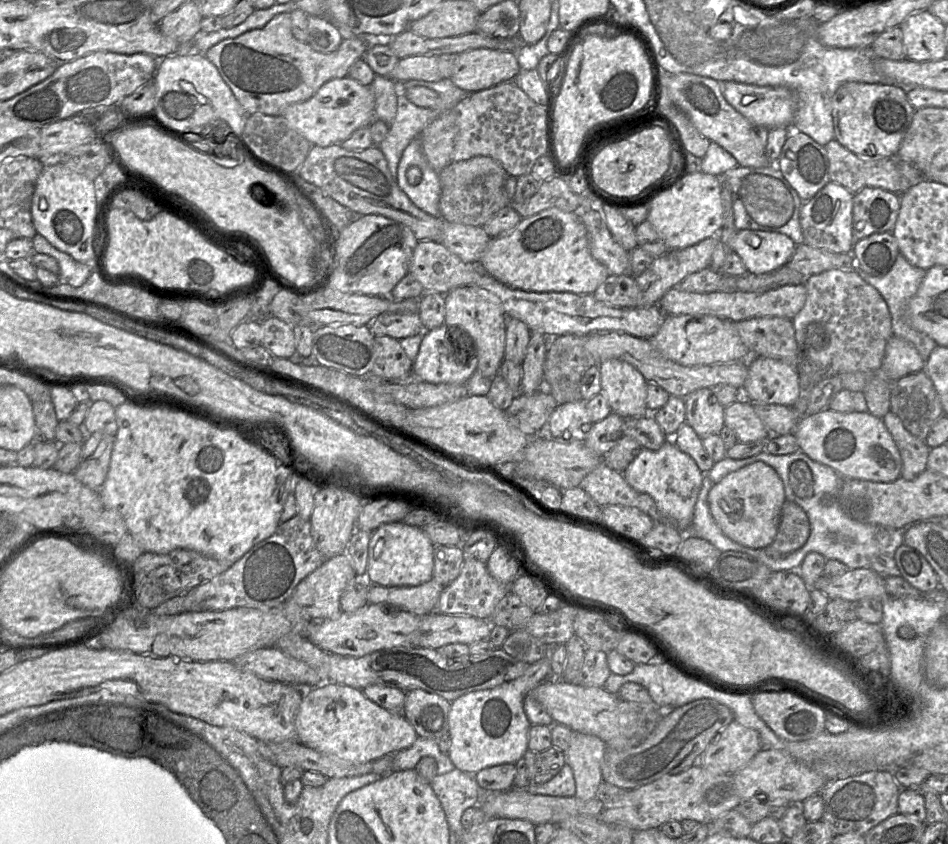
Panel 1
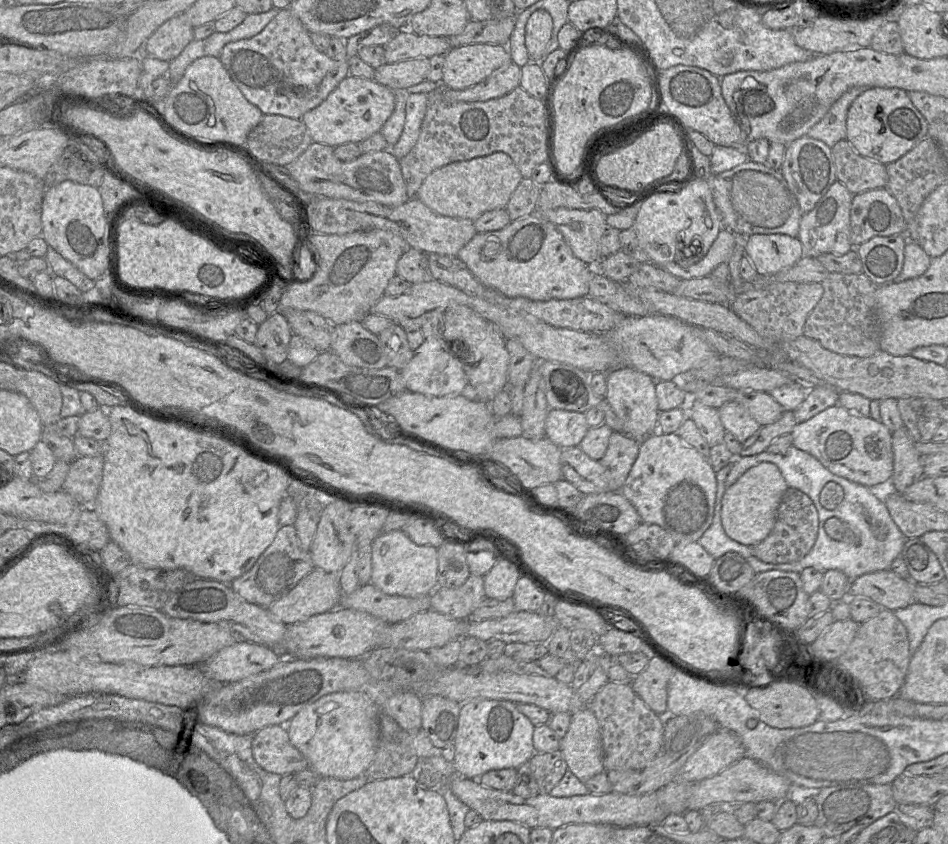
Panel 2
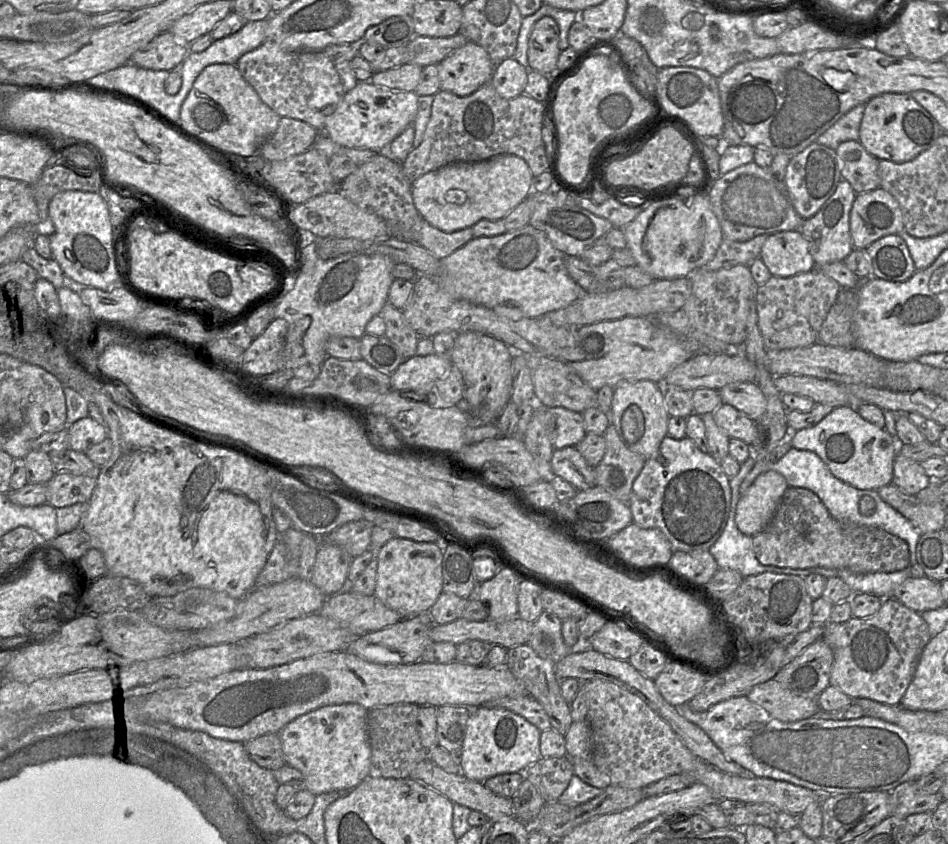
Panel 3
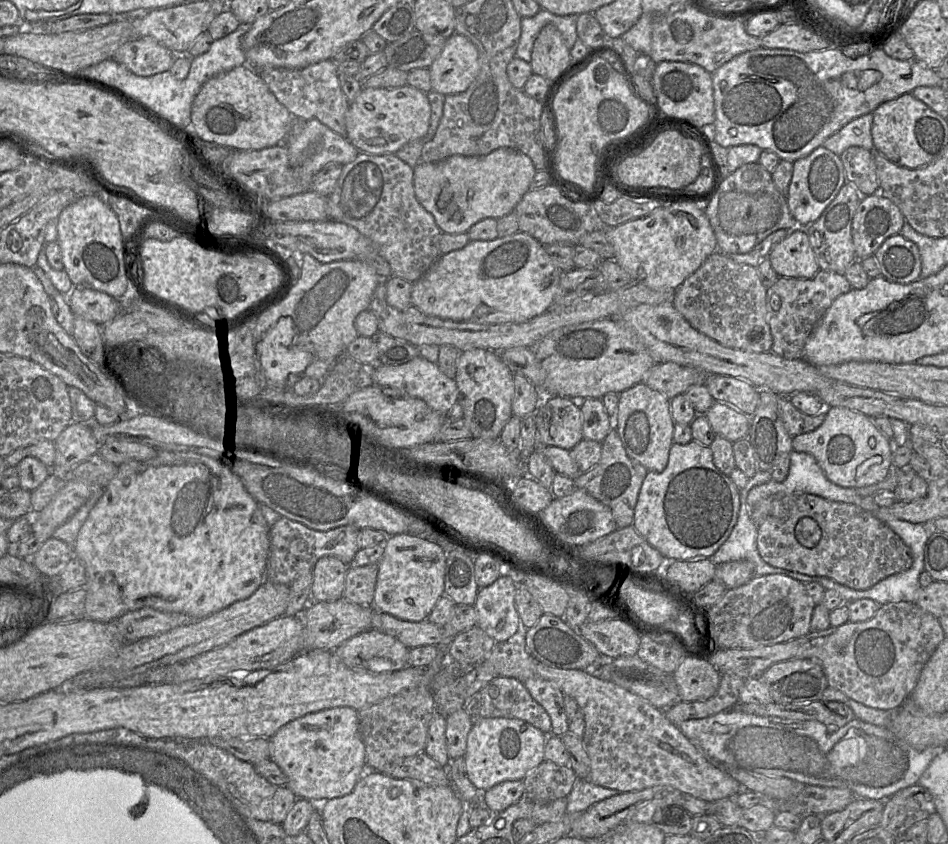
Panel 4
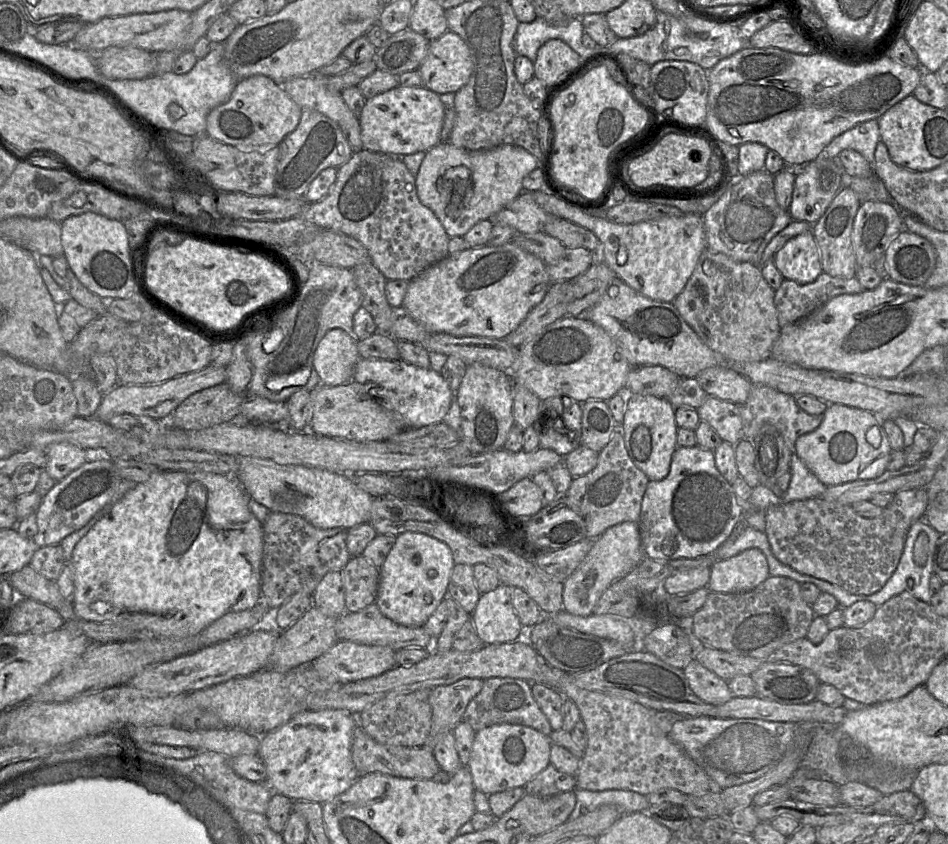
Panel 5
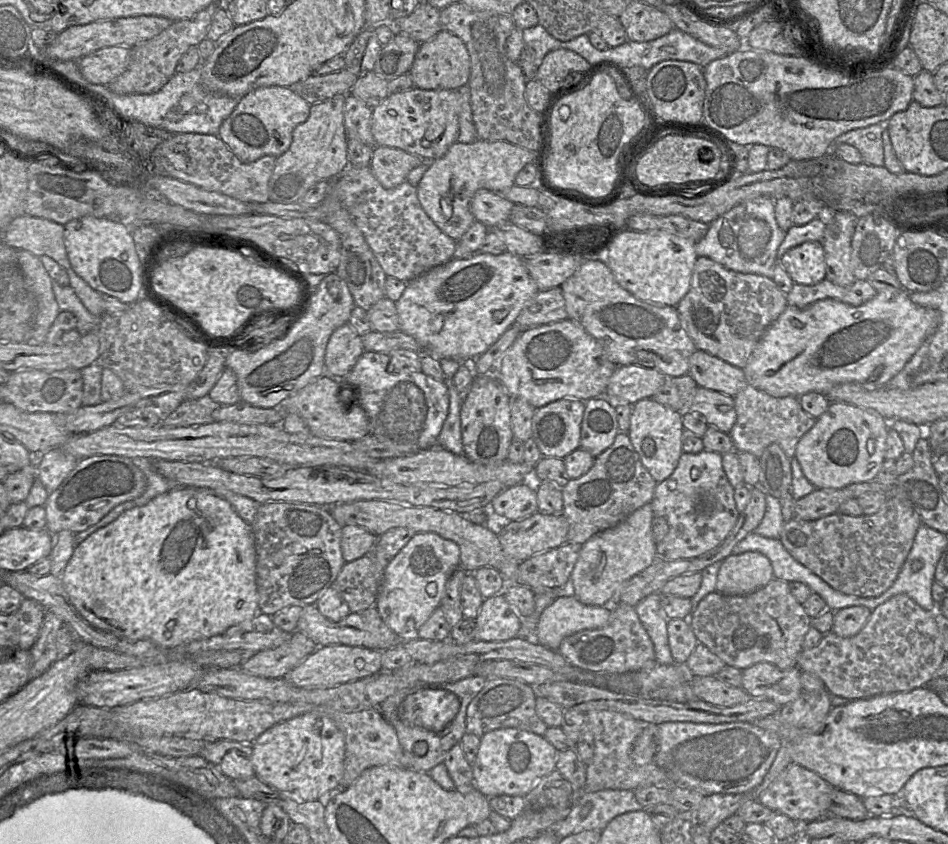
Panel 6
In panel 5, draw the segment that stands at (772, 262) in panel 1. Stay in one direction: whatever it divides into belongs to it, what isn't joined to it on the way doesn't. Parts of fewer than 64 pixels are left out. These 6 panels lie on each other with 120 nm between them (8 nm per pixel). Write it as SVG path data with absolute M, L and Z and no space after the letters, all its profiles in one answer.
M812 230L786 242L775 253L773 260L784 279L801 284L815 281L823 272L819 247Z

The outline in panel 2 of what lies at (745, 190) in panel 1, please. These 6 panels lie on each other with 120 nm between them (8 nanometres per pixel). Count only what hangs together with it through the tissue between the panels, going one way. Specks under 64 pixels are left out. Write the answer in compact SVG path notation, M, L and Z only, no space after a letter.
M716 145L710 156L712 175L708 180L723 227L736 236L788 234L799 237L802 210L781 169L751 160L743 148Z

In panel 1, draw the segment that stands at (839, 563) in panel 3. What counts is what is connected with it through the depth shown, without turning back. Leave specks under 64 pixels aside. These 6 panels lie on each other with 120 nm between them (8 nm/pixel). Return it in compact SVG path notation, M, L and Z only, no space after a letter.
M785 501L774 541L764 548L773 558L786 556L802 548L810 535L810 523L805 511L796 503Z

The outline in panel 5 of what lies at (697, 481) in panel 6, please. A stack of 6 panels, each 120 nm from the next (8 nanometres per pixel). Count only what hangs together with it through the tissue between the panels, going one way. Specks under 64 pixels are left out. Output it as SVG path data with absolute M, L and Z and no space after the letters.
M699 445L678 446L672 456L669 474L660 481L650 480L643 495L638 527L644 556L655 561L712 556L735 534L744 515L745 506L738 502L732 484L716 467L714 451Z

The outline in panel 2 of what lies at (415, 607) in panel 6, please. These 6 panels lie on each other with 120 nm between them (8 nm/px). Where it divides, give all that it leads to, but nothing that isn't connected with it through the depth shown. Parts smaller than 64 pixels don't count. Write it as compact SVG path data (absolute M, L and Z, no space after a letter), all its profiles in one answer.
M403 530L382 532L371 543L372 573L370 583L390 595L419 597L437 588L437 548L414 543Z

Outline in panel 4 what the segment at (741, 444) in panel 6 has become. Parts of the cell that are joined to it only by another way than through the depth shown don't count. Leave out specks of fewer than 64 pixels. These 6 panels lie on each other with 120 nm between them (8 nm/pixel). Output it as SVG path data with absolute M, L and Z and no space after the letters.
M781 396L778 408L786 430L794 438L797 435L816 430L824 422L829 407L825 407L815 416L810 416L798 410L789 397Z

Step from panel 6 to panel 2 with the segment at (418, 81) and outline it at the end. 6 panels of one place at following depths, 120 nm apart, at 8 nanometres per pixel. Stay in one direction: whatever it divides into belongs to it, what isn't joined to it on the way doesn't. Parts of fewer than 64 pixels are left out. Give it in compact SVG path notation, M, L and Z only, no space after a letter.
M467 44L445 54L441 85L462 90L484 81L511 61L506 45Z

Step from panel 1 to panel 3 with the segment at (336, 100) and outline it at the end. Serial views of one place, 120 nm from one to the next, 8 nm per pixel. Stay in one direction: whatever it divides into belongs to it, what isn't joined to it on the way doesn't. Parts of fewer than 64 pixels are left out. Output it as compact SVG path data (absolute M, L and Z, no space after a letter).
M358 81L353 89L345 92L335 112L327 117L323 133L342 147L385 151L396 137L413 124L418 111L418 98L415 91L391 90L370 81Z

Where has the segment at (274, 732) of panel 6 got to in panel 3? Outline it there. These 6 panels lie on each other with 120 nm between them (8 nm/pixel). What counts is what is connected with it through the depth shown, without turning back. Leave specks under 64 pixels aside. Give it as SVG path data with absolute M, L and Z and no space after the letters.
M357 703L328 705L297 717L279 732L286 764L302 773L303 788L315 796L331 791L350 791L370 777L371 747L367 733L367 714L368 709Z

